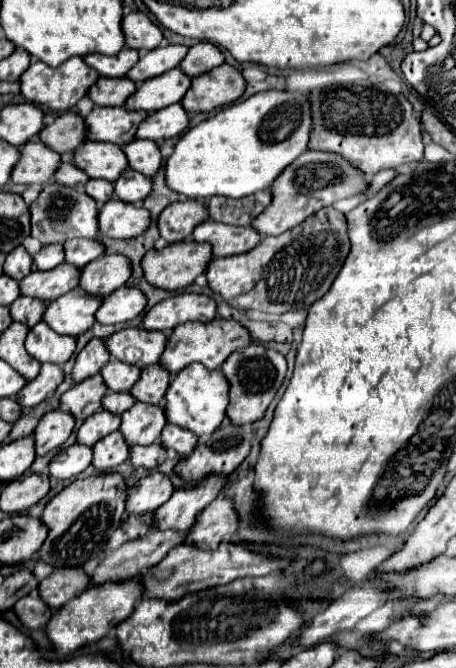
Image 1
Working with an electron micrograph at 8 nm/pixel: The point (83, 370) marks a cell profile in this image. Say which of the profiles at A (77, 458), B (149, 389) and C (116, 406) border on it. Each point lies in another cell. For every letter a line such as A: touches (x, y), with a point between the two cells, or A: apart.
A: apart
B: apart
C: apart

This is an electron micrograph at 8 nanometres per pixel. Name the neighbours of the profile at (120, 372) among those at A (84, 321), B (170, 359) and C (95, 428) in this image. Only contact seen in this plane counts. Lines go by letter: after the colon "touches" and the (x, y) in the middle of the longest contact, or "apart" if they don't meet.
A: apart
B: apart
C: apart

